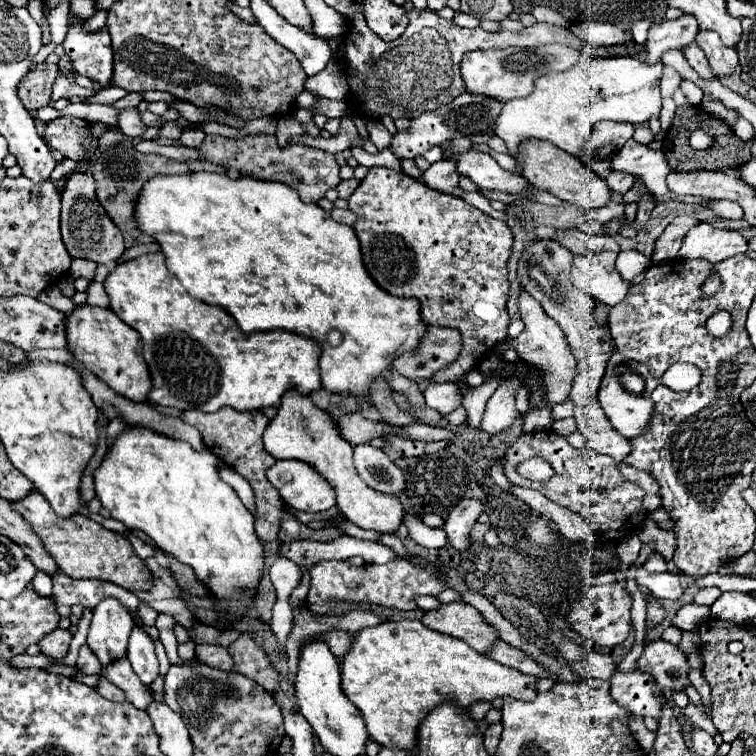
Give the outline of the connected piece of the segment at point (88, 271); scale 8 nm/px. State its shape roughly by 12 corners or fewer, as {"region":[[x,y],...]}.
{"region":[[72,259],[72,277],[92,281],[96,263],[88,259]]}

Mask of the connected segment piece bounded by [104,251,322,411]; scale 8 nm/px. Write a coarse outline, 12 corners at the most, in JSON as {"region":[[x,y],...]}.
{"region":[[162,251],[118,263],[110,309],[142,337],[148,399],[278,407],[320,383],[320,345],[246,335]]}

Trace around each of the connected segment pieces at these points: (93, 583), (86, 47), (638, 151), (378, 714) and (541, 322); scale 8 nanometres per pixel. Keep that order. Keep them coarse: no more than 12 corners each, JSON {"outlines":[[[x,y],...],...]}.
{"outlines":[[[52,575],[58,605],[80,603],[94,609],[100,599],[116,597],[136,617],[138,597],[98,579]],[[68,21],[62,47],[80,75],[108,87],[112,43],[108,29],[86,31]],[[636,139],[612,159],[614,171],[638,175],[648,191],[666,197],[670,165],[662,151]],[[420,621],[364,627],[342,691],[372,741],[430,709],[536,699],[536,677]],[[520,289],[524,331],[498,343],[544,373],[546,401],[568,399],[576,359],[560,325]]]}

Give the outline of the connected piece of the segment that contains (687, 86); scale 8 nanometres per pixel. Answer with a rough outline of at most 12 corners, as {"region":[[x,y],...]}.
{"region":[[682,81],[680,89],[698,105],[704,97],[702,89],[692,81]]}

